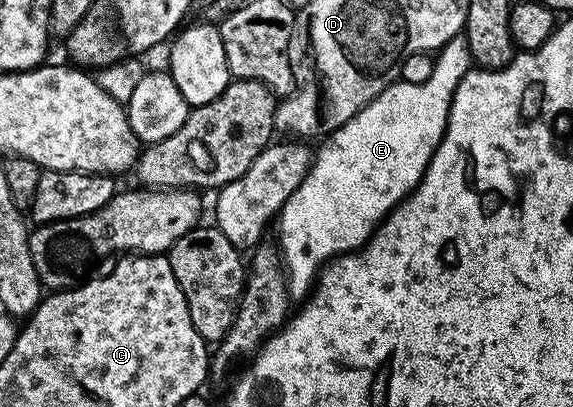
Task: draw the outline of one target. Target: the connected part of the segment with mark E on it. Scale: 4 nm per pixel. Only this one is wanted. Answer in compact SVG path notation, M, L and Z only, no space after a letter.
M458 36L442 46L436 55L431 76L423 84L396 81L373 102L368 102L347 124L332 131L329 139L316 151L313 166L303 184L281 207L281 242L279 249L289 279L289 297L304 300L309 297L321 272L330 258L360 250L369 241L377 227L395 207L421 182L431 156L443 140L453 93L463 76L471 69L469 48L464 37Z

